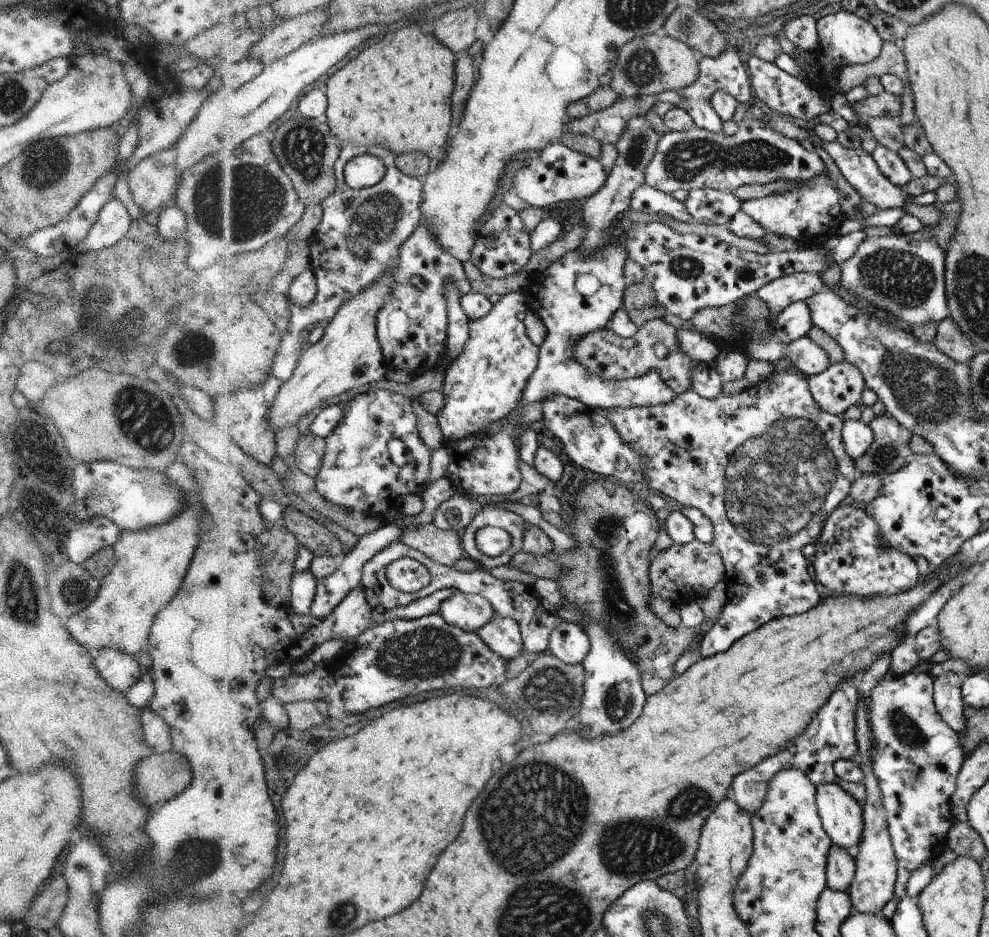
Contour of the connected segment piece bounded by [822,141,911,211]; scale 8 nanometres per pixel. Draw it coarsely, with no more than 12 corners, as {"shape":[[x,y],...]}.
{"shape":[[822,142],[842,176],[880,211],[911,197],[878,168],[874,153]]}

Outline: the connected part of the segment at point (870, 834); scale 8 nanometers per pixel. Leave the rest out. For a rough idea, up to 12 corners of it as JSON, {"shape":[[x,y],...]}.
{"shape":[[858,702],[858,766],[865,828],[847,892],[854,911],[881,914],[898,864],[879,782],[872,732]]}

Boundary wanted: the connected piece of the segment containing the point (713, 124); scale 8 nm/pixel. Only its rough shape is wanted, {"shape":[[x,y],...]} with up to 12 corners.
{"shape":[[732,41],[700,57],[698,80],[678,91],[696,127],[723,130],[711,105],[718,90],[751,103],[743,56]]}

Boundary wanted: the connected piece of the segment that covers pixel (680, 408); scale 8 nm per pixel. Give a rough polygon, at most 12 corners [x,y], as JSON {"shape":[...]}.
{"shape":[[790,360],[739,394],[600,410],[712,520],[700,659],[820,602],[802,548],[857,479]]}

